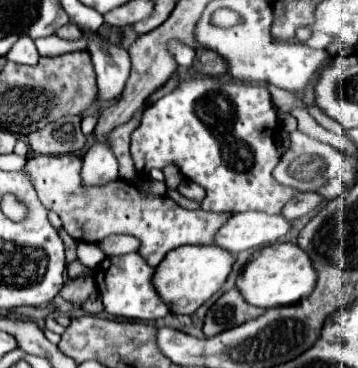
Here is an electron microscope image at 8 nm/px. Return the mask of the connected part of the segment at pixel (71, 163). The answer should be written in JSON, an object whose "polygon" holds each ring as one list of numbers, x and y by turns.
{"polygon":[[35,154,23,166,23,172,29,176,41,204,47,210,53,210,61,222,63,230,75,238,77,242,97,242,109,234,131,234,141,246,139,254,153,268,165,258,165,254,173,248,185,244,213,244,215,232,229,218,227,214,215,214,205,210,185,210,177,206,167,196,145,196,137,190,137,186,115,180,107,186,91,188,81,184,81,158,73,154,63,156,43,156]]}

